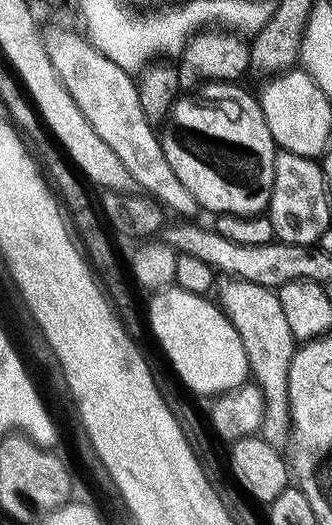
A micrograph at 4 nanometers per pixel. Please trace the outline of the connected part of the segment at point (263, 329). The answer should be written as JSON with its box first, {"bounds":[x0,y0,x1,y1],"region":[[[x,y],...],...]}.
{"bounds":[219,278,295,446],"region":[[[225,278],[222,281],[222,284],[221,281],[219,284],[219,292],[221,288],[219,307],[235,326],[243,342],[243,350],[247,350],[252,383],[262,392],[265,403],[260,435],[274,446],[281,446],[281,443],[284,445],[290,434],[287,374],[295,351],[291,326],[287,326],[287,317],[283,315],[283,306],[279,306],[279,298],[274,289],[236,278]]]}

